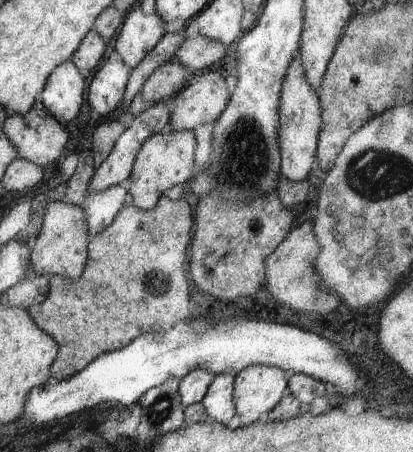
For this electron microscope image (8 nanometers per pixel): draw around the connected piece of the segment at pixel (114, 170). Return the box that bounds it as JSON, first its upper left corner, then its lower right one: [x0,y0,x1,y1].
[89,102,171,194]

